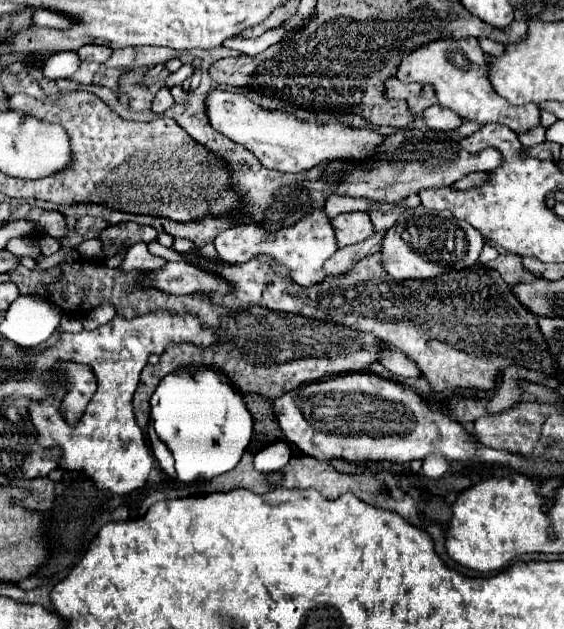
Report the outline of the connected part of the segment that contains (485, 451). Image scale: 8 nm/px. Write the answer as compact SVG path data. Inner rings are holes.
M355 372L355 374L343 374L333 376L327 380L303 384L295 388L293 392L283 394L281 398L273 400L273 408L277 414L277 422L287 436L291 444L295 444L305 456L311 456L315 460L345 460L349 464L367 464L367 462L393 462L393 464L405 464L411 460L423 460L431 452L443 454L447 460L483 460L483 462L499 462L509 464L515 470L525 470L533 460L527 460L525 456L515 456L511 452L499 452L493 448L487 448L479 442L475 442L473 436L467 434L467 430L445 416L439 410L431 410L425 400L413 392L413 388L397 384L393 380L385 380L371 372Z

